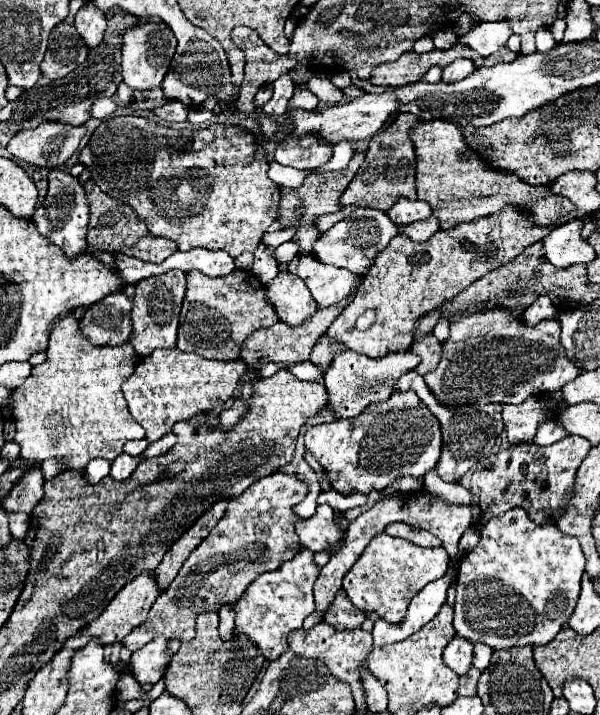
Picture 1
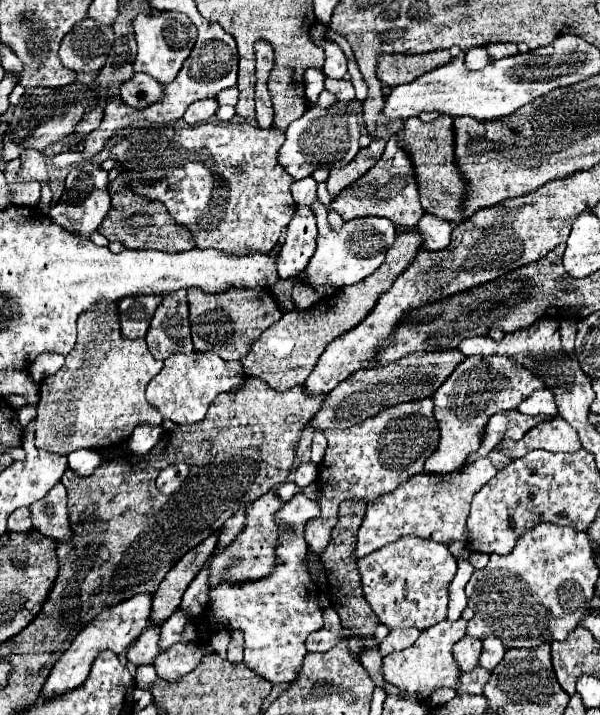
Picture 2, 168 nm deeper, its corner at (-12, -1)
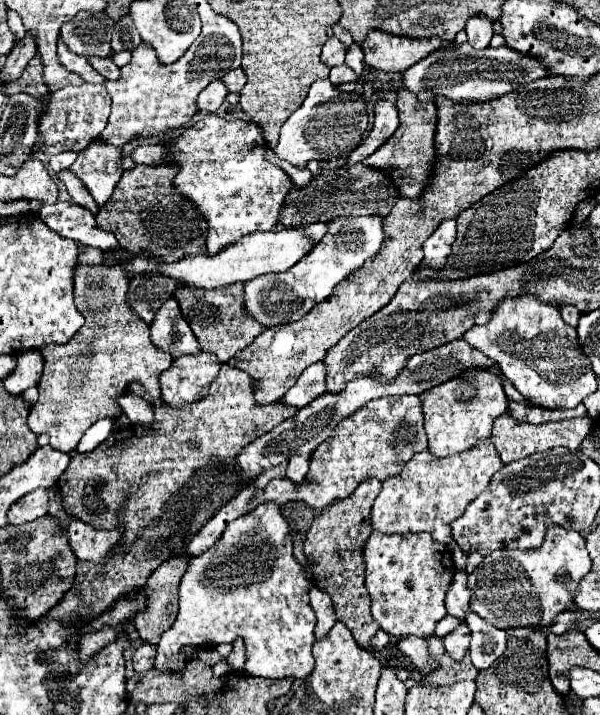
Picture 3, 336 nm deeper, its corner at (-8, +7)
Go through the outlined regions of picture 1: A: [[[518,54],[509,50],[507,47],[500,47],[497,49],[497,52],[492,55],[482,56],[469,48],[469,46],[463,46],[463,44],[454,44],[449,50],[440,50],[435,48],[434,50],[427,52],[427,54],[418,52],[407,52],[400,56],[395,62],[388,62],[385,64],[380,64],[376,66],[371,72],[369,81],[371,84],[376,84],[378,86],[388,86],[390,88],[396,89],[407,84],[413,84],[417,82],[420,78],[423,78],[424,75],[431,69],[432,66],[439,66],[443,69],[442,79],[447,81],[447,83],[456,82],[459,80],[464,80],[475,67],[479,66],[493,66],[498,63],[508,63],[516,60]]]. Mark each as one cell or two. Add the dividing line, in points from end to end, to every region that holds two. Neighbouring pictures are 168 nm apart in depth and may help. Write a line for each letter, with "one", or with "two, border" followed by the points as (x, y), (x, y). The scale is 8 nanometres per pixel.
A: two, border (475, 66), (471, 59), (457, 57), (443, 69)

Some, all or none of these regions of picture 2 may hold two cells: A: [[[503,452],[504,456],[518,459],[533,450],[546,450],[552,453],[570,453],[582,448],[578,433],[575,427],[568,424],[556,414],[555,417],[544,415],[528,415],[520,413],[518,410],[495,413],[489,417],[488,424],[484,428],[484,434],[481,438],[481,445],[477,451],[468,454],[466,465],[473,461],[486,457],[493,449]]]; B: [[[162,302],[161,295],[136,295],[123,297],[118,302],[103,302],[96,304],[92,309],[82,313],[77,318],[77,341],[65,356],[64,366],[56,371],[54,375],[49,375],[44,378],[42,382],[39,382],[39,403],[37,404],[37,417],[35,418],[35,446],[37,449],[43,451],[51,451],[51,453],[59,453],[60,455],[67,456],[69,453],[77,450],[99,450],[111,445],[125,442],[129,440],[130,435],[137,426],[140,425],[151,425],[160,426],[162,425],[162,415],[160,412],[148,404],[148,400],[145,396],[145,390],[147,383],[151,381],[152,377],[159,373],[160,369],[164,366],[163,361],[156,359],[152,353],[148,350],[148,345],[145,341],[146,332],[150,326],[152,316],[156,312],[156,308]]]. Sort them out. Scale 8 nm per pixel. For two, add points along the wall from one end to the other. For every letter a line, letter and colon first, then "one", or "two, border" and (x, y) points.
A: two, border (551, 417), (541, 420), (532, 426), (518, 440), (506, 438), (497, 448)
B: two, border (117, 302), (116, 313), (120, 333), (130, 339), (144, 338)

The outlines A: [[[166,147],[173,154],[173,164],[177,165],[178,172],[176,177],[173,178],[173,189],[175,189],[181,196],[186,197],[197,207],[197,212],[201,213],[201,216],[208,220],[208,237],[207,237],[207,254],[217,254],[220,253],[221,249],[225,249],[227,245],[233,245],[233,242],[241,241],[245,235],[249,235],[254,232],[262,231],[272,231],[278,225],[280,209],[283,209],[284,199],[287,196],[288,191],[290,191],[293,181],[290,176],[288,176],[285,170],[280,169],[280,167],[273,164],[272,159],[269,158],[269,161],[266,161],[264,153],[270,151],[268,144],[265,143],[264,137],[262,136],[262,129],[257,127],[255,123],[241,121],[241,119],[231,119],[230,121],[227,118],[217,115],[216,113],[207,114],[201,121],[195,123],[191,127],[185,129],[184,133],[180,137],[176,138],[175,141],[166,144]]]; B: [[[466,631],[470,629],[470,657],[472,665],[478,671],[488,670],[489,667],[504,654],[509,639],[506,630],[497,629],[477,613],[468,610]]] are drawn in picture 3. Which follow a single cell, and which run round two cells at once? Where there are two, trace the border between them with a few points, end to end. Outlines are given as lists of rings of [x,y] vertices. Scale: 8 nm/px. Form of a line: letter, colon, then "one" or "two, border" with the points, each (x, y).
A: one
B: one

